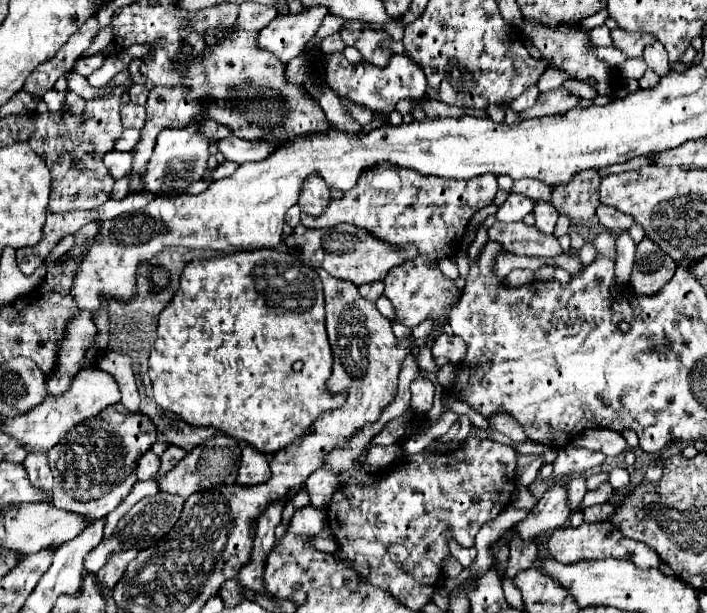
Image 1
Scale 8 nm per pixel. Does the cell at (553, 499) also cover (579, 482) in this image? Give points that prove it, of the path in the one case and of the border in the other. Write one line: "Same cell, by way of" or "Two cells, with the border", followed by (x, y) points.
Two cells, with the border (563, 483), (567, 490), (567, 501), (569, 504), (569, 509), (572, 512)

